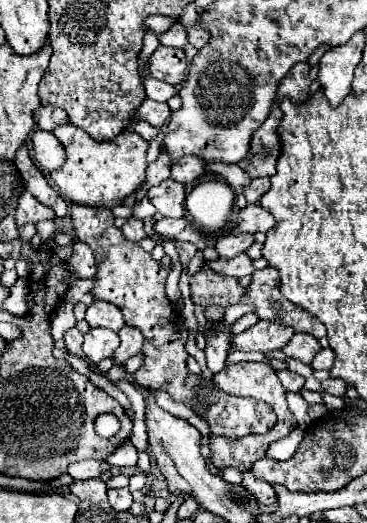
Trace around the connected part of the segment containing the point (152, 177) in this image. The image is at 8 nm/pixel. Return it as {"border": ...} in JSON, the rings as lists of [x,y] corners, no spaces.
{"border":[[[165,152],[159,154],[159,158],[147,166],[147,176],[145,176],[143,188],[155,186],[155,184],[163,182],[165,178],[169,178],[169,168],[171,168],[169,166],[169,156]]]}

